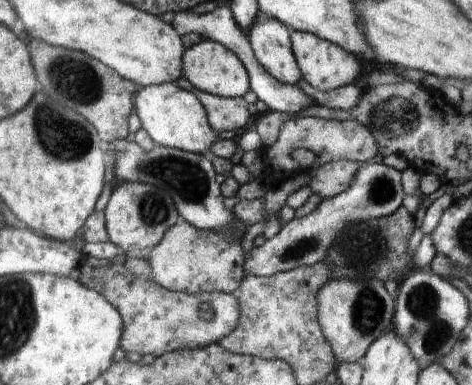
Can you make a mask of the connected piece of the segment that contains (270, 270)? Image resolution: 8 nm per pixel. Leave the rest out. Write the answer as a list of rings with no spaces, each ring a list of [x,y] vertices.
[[[372,161],[362,164],[352,185],[346,191],[342,191],[336,197],[324,198],[314,213],[302,219],[293,218],[279,229],[274,237],[265,239],[260,247],[253,247],[244,262],[245,273],[252,273],[258,277],[268,276],[322,262],[346,225],[352,226],[360,221],[388,217],[403,205],[404,196],[400,171]]]

